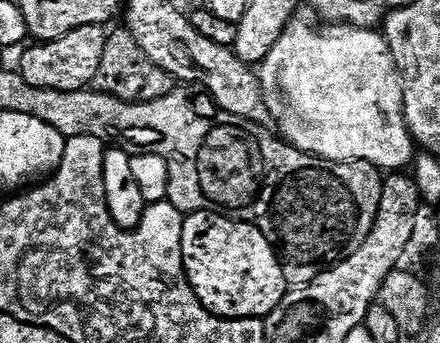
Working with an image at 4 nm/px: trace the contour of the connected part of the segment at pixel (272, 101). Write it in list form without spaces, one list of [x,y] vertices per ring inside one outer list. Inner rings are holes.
[[[294,18],[288,21],[287,28],[277,38],[277,44],[273,50],[258,65],[257,75],[259,77],[259,90],[263,93],[263,101],[267,107],[267,115],[274,131],[278,133],[287,143],[292,144],[297,150],[307,152],[311,156],[320,156],[322,160],[360,160],[369,162],[380,170],[403,170],[412,163],[417,148],[411,139],[411,131],[403,117],[403,81],[395,67],[395,56],[391,53],[391,47],[387,44],[382,31],[369,28],[352,28],[349,24],[310,24],[307,20]]]

